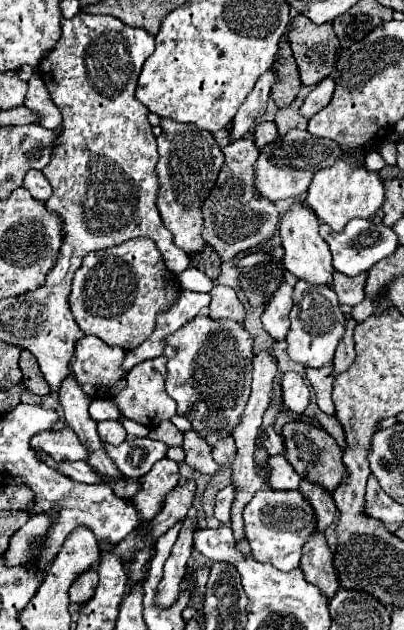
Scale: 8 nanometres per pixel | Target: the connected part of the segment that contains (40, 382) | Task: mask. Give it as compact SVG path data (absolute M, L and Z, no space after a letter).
M22 351L20 353L20 369L24 373L24 387L36 395L48 395L50 393L50 387L36 363L36 357L30 353L30 351Z

